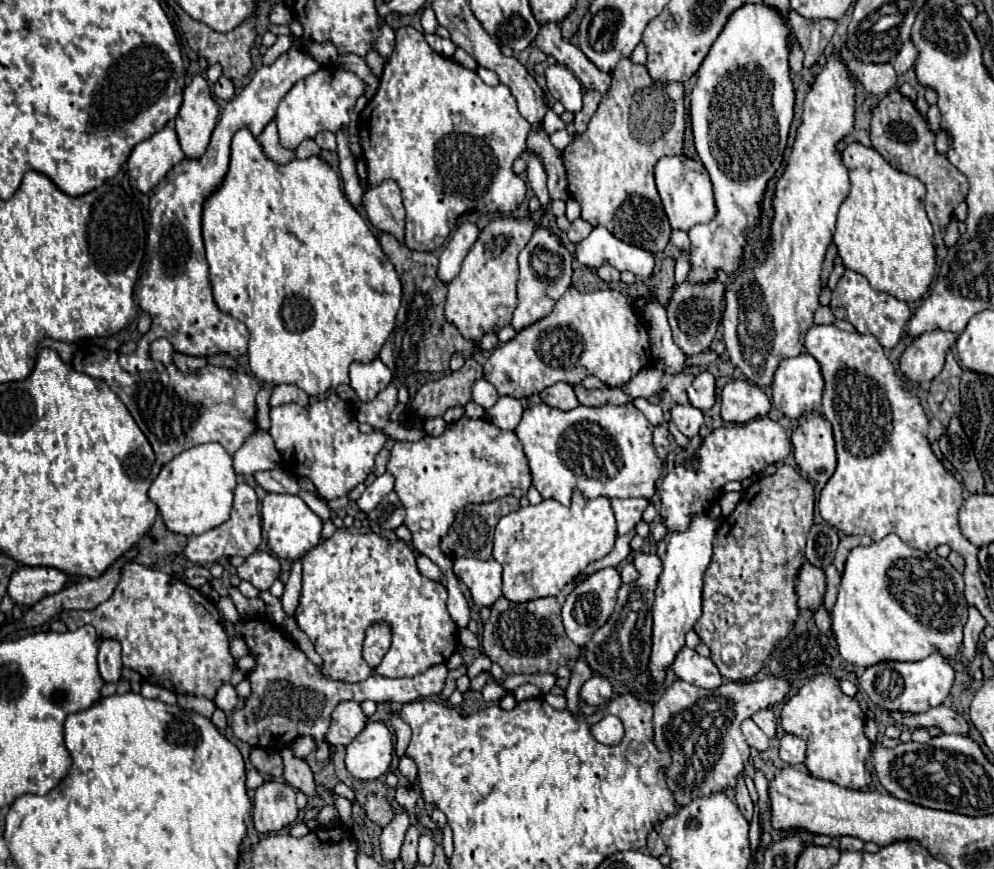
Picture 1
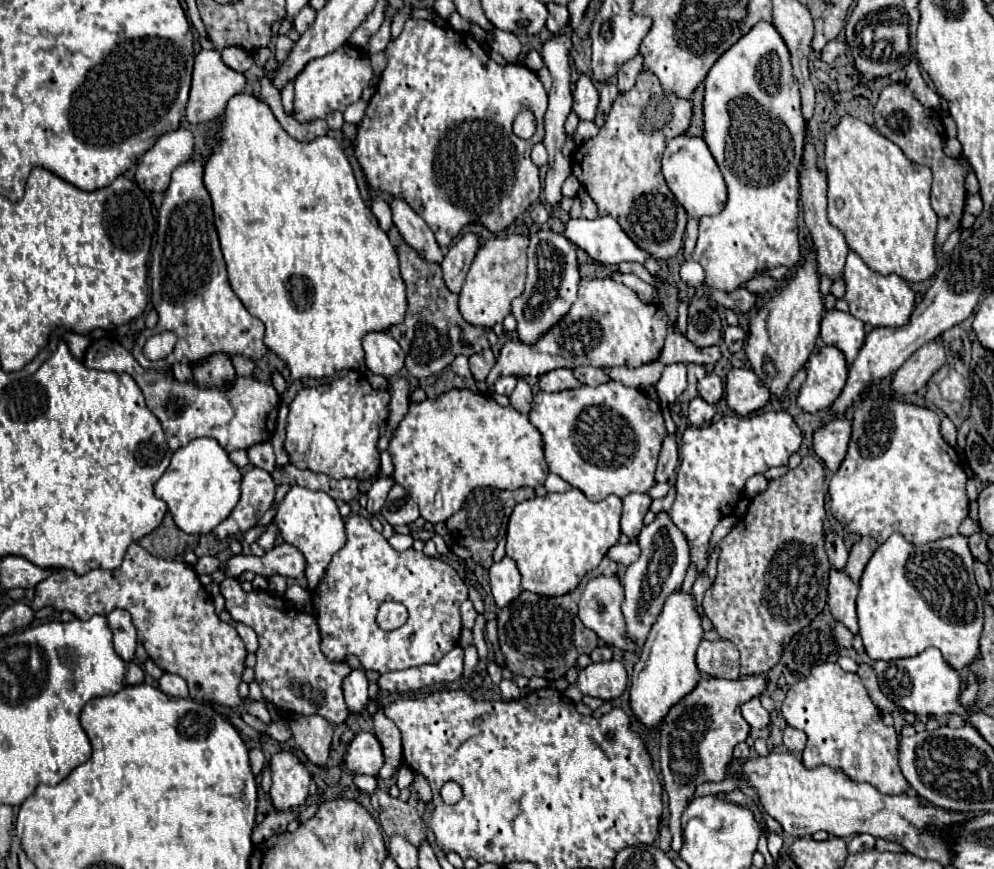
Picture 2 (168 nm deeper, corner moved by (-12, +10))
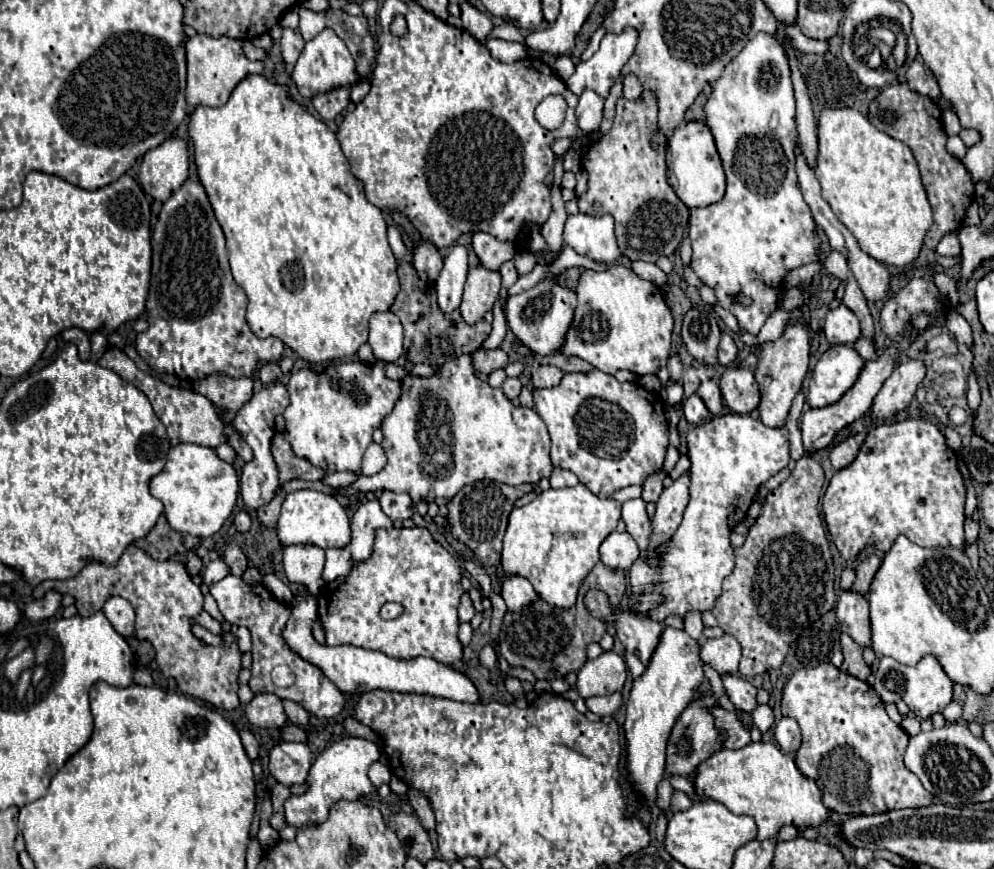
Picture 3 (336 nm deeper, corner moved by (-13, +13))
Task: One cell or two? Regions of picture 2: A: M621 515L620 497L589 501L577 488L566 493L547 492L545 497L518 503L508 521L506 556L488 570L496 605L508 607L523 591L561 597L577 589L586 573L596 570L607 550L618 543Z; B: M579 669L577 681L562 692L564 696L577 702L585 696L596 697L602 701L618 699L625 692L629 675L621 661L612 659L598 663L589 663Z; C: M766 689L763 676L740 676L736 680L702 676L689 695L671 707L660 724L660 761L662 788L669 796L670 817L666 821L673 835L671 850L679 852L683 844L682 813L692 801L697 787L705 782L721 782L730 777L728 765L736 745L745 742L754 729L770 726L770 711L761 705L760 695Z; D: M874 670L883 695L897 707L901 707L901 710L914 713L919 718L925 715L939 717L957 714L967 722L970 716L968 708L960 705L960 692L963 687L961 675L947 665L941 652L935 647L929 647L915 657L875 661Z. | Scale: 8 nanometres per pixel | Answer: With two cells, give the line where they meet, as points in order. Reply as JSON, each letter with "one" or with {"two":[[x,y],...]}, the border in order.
{"A":{"two":[[505,556],[508,556],[518,568],[521,577],[520,584],[524,590]]},"B":"one","C":{"two":[[759,696],[753,696],[744,702],[739,710],[742,718],[752,729]]},"D":"one"}

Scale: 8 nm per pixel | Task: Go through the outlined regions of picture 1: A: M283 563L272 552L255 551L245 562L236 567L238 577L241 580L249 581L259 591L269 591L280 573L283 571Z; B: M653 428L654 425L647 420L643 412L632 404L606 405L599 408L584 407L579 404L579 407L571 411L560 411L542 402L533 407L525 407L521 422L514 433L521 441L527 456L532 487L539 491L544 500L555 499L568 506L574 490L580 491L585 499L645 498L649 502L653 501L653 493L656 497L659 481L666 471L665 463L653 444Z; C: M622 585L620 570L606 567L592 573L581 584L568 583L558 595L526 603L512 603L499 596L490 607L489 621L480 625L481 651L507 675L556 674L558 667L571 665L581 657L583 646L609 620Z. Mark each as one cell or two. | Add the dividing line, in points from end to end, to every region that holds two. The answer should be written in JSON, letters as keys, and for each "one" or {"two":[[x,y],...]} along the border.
{"A":"one","B":"one","C":{"two":[[576,585],[562,603],[561,622],[565,634],[581,648]]}}

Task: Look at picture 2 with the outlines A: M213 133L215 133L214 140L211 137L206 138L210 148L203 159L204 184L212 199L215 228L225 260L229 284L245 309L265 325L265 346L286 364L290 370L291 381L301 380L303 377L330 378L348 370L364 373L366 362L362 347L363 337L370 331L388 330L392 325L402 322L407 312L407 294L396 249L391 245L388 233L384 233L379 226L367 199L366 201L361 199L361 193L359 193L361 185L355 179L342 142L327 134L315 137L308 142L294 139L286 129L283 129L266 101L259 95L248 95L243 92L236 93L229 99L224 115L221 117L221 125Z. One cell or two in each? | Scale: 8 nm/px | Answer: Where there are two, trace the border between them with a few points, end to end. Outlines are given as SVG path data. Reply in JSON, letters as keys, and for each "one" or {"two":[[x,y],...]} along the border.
{"A":"one"}

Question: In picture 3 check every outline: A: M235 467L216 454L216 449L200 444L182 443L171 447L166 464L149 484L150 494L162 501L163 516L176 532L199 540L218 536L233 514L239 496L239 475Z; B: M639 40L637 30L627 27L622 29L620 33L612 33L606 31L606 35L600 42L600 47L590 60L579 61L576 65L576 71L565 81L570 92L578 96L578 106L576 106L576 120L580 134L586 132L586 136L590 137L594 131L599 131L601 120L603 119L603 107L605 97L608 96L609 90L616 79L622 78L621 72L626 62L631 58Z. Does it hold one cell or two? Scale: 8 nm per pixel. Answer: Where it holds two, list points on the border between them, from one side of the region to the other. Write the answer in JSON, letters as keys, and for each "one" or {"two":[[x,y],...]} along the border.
{"A":"one","B":{"two":[[579,97],[586,88],[593,89],[604,97]]}}

